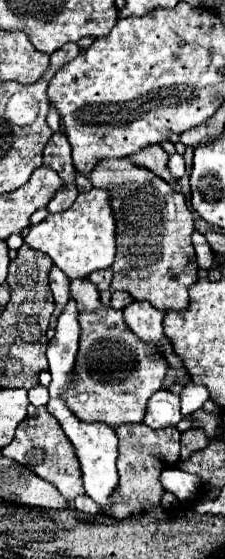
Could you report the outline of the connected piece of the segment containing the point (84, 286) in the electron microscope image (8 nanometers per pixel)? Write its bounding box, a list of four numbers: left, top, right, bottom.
[63,280,167,428]

